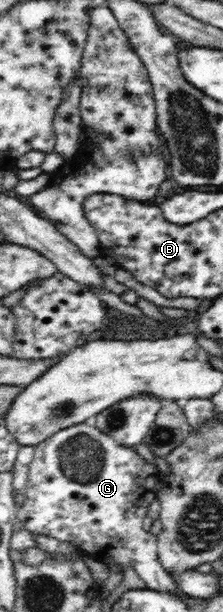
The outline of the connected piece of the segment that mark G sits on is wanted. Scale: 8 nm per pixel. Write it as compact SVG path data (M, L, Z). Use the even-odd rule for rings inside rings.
M92 421L71 425L35 446L34 458L29 465L26 499L17 507L16 519L23 521L25 529L33 535L43 534L71 542L83 555L103 561L107 566L113 563L122 569L133 568L153 591L184 595L158 560L156 536L143 529L147 508L158 497L164 485L163 477L154 463L143 460L135 449L117 445L107 434L99 432Z

